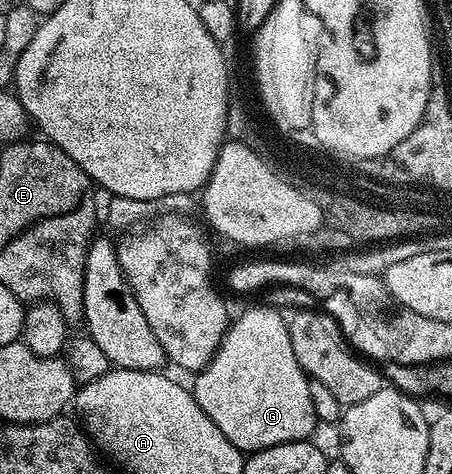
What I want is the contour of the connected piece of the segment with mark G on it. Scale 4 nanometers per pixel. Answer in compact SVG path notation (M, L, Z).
M260 304L246 311L237 322L235 319L224 333L212 361L195 378L196 383L191 383L190 389L202 412L218 424L218 432L222 432L222 436L226 436L226 440L241 452L265 450L287 442L303 442L311 439L318 427L314 403L310 400L309 377L294 357L288 323L279 309Z

